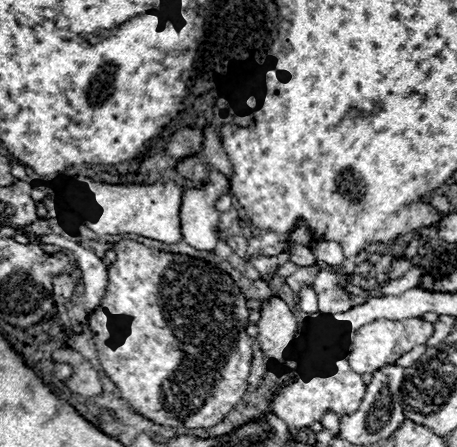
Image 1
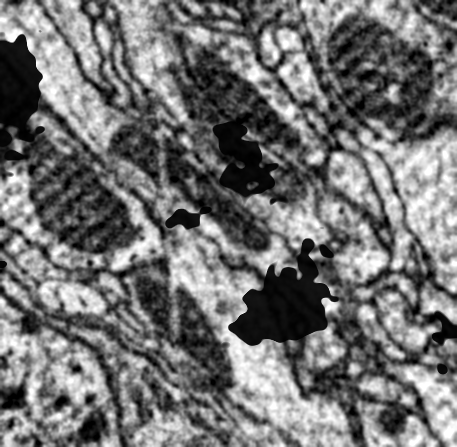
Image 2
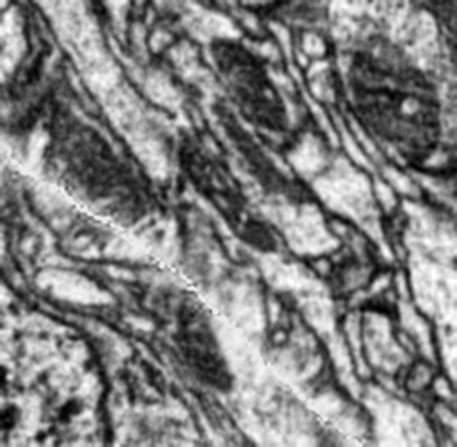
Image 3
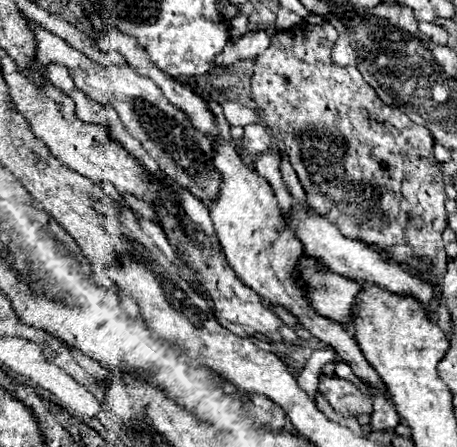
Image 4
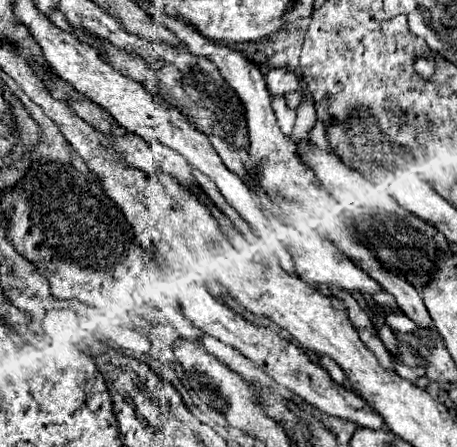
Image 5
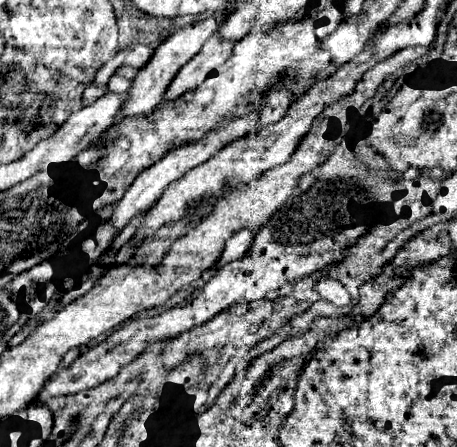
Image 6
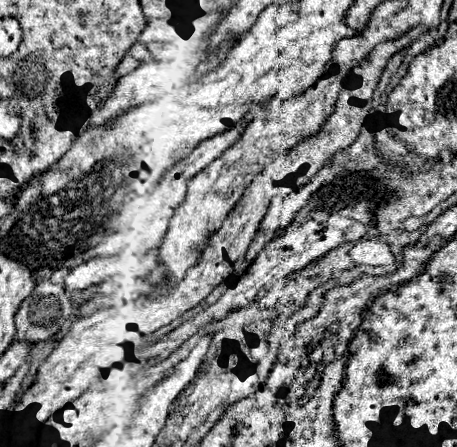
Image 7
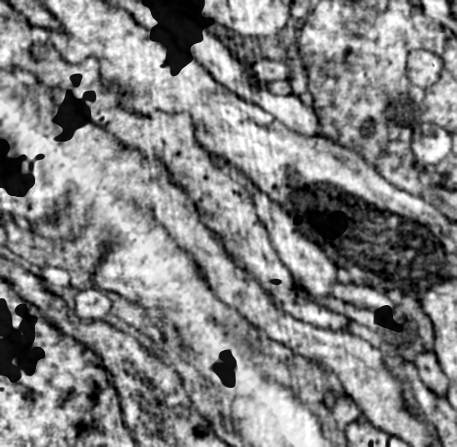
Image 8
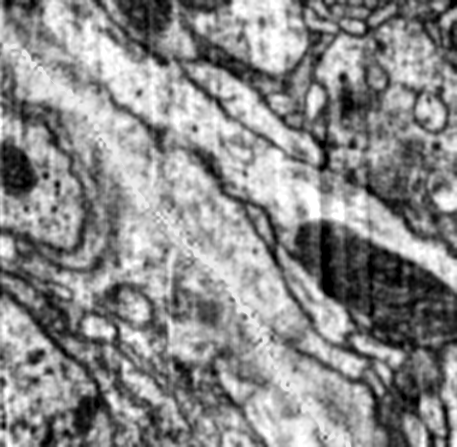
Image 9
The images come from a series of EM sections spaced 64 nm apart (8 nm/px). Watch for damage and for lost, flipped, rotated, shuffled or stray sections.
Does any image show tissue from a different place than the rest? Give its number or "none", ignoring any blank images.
1

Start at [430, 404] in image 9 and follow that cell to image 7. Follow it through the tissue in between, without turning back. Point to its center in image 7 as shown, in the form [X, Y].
[14, 357]

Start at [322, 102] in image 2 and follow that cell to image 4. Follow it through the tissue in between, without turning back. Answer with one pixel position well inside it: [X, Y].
[256, 140]

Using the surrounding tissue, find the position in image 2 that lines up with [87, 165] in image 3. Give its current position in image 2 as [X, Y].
[73, 189]

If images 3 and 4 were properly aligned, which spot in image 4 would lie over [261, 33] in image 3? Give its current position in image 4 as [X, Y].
[186, 101]

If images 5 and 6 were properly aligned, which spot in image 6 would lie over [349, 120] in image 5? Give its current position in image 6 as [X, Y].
[57, 93]

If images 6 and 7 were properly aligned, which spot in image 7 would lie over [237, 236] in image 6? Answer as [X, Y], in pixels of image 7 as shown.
[269, 217]

